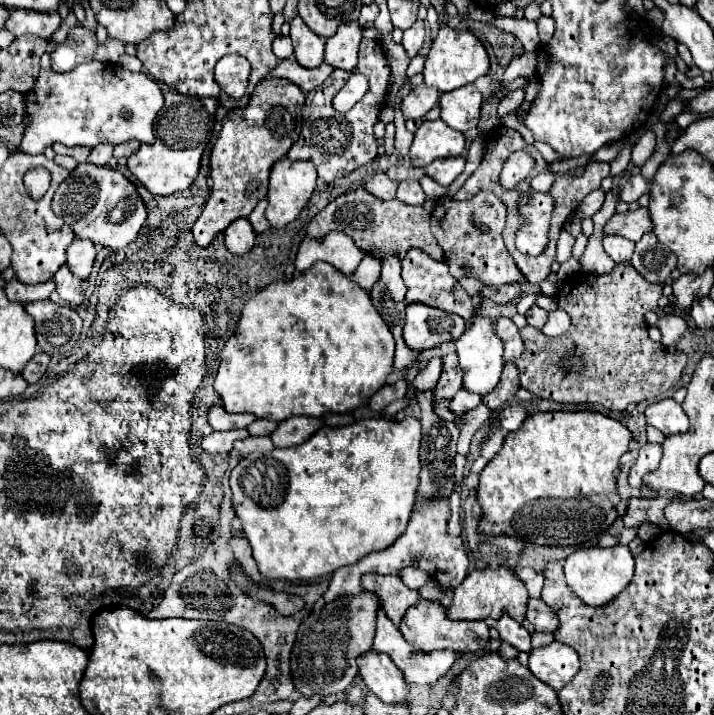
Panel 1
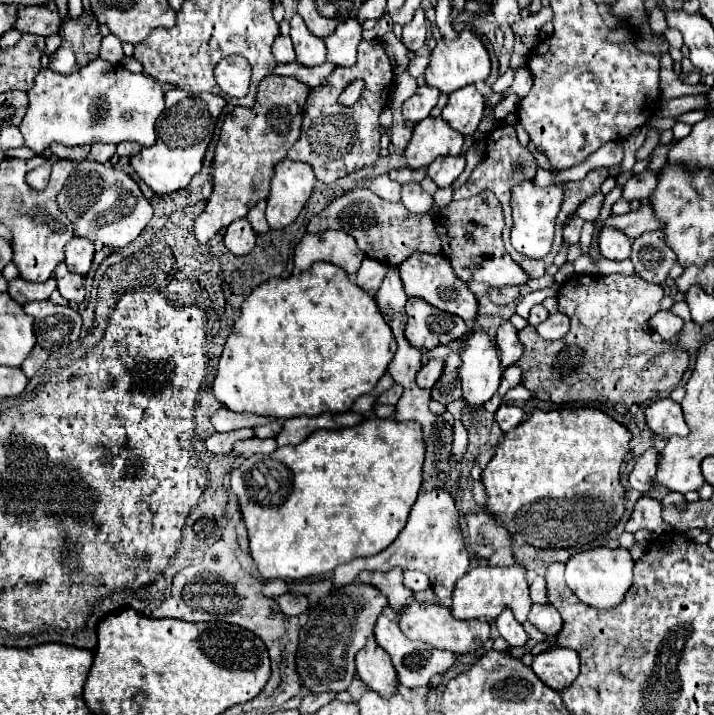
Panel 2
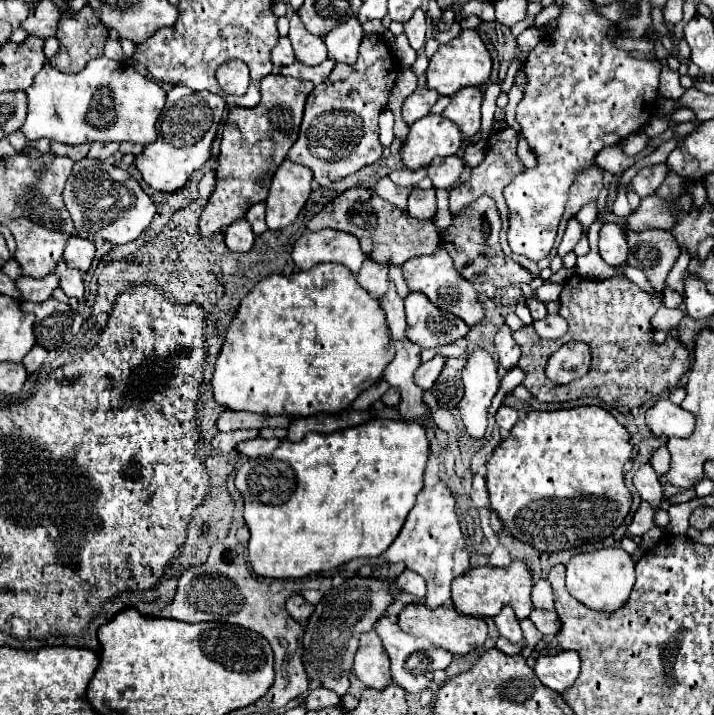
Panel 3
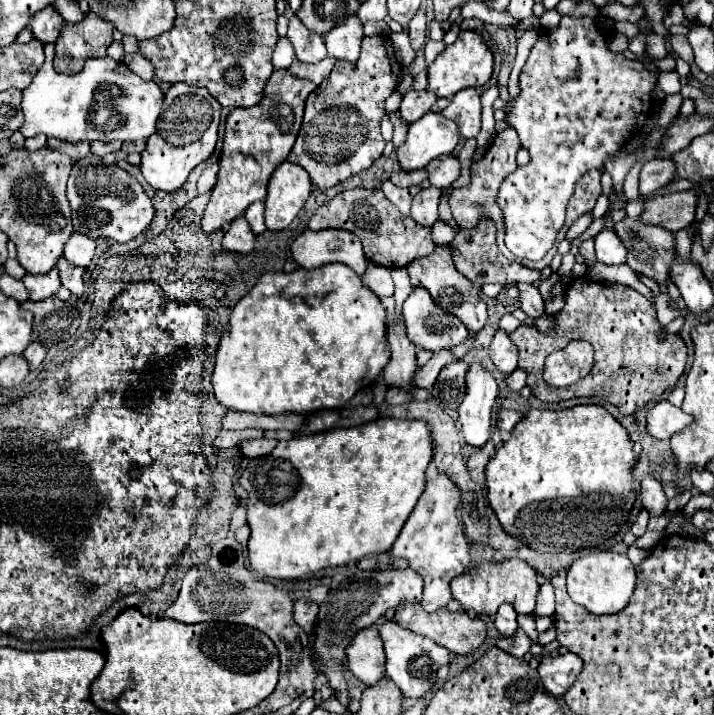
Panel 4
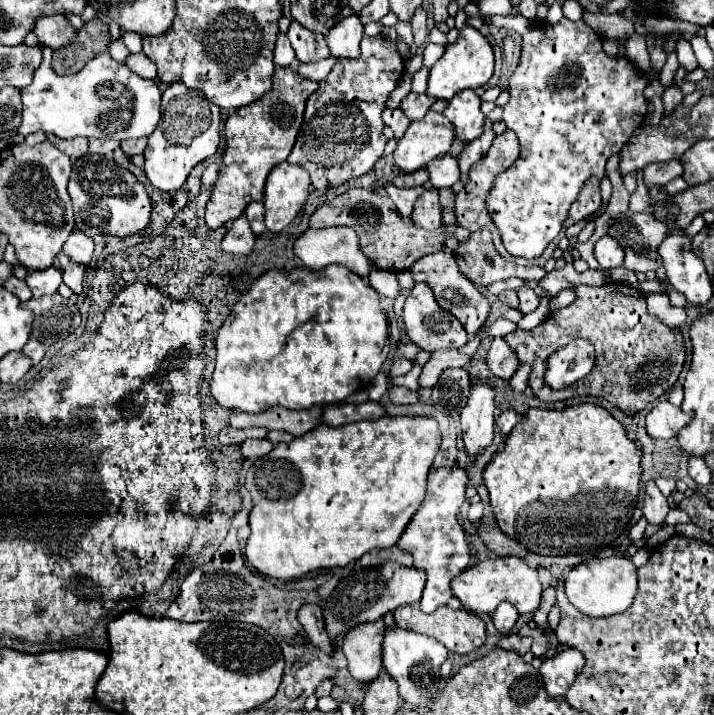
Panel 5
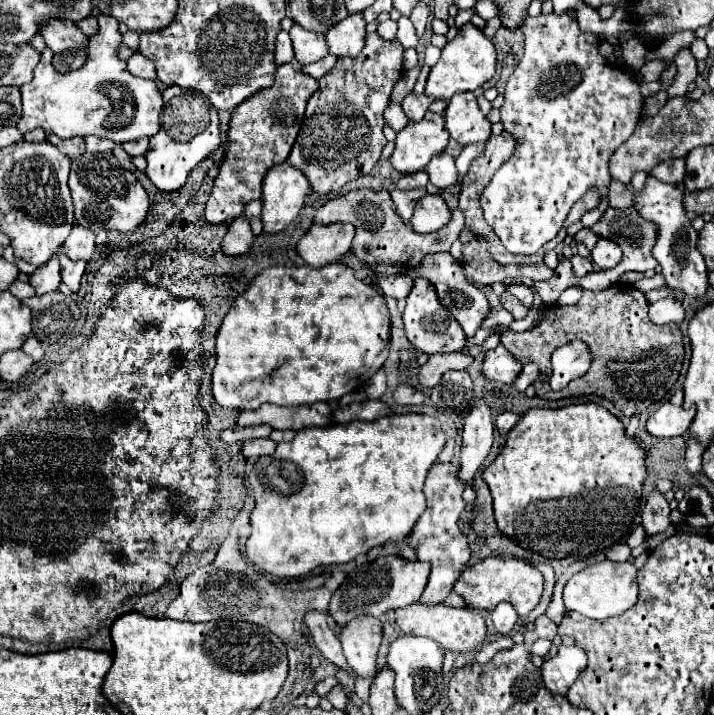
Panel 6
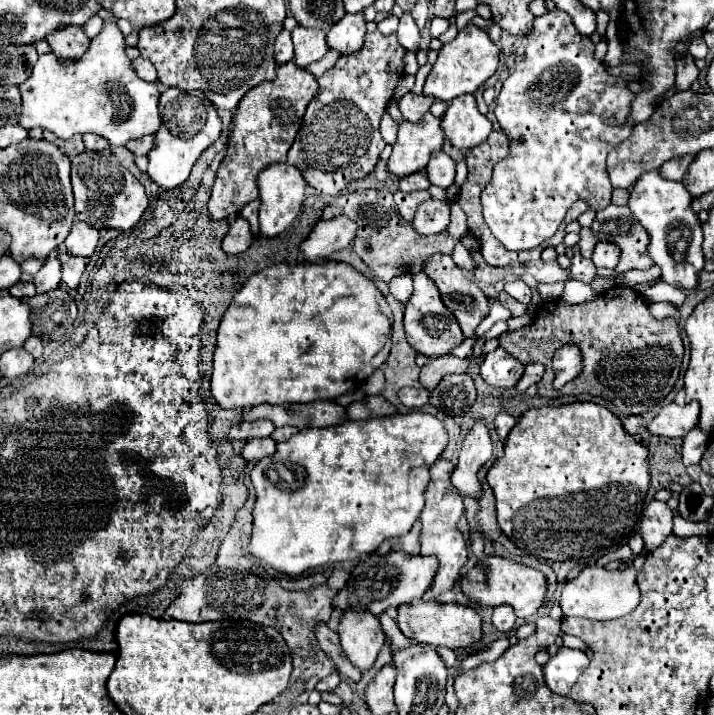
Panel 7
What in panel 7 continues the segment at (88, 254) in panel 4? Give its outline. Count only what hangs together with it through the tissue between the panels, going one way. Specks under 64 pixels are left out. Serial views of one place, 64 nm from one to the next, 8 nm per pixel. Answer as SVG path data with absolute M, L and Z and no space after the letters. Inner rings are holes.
M78 220L72 224L70 234L64 240L64 246L70 254L84 256L84 258L90 258L94 254L96 244L98 244L98 230L92 228L90 224L82 224Z

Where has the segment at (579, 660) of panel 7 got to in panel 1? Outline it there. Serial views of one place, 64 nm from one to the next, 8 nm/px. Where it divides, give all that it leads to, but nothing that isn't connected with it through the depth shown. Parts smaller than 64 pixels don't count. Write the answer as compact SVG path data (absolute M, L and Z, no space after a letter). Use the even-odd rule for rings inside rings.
M552 642L530 652L528 668L538 680L542 680L544 684L552 686L558 692L576 676L580 664L574 648L564 646L560 642Z

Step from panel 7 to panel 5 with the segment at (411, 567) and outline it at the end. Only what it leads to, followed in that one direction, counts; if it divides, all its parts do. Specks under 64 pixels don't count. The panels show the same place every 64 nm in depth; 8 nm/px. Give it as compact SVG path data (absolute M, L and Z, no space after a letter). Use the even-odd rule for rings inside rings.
M386 560L374 568L354 570L336 586L336 590L324 604L324 622L328 634L332 636L332 640L338 640L344 632L348 632L356 624L374 622L382 618L388 610L396 610L406 604L416 604L422 596L424 582L426 582L424 570L418 570L414 566L406 568L394 560Z

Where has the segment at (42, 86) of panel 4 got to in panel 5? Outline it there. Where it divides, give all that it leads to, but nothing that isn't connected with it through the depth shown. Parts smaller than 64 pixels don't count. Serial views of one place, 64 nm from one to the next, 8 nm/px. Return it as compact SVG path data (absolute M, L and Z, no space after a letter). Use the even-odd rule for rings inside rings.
M42 47L42 64L34 74L34 82L22 88L22 124L18 134L46 132L58 138L114 138L130 140L150 136L160 122L160 90L154 80L144 80L130 72L126 64L116 62L108 52L94 56L80 72L58 76L51 66L53 49Z

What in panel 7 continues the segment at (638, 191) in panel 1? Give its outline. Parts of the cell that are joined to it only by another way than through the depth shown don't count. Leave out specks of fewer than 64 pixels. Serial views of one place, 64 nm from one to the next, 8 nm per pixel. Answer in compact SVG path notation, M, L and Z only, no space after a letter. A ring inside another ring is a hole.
M682 156L682 158L672 158L666 164L662 164L660 174L666 176L668 180L682 180L684 172L688 170L688 166L692 164L694 156Z

